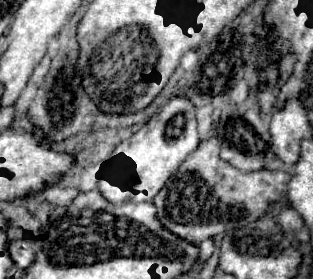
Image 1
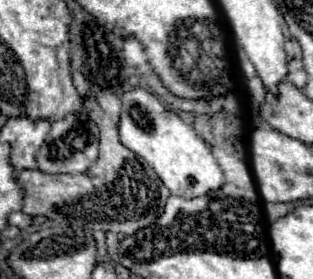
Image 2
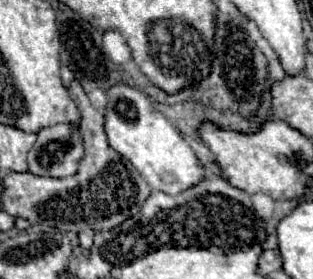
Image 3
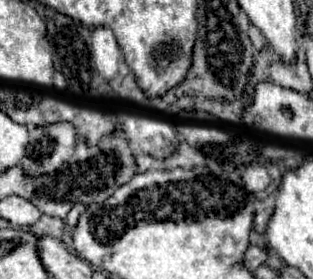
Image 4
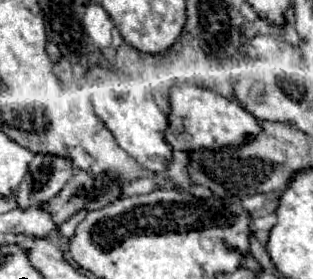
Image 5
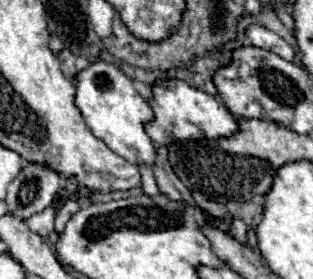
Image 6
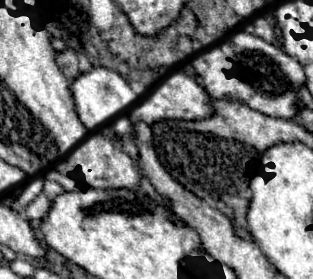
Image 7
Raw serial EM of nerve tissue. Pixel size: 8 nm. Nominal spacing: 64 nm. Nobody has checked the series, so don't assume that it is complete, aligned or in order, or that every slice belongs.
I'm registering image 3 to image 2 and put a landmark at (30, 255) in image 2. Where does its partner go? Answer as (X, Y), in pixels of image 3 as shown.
(20, 256)

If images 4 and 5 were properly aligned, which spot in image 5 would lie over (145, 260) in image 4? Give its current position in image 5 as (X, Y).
(149, 274)

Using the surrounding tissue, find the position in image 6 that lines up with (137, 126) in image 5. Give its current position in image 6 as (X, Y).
(131, 126)

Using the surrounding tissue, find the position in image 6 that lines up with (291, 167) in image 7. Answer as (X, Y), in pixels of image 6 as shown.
(299, 179)

